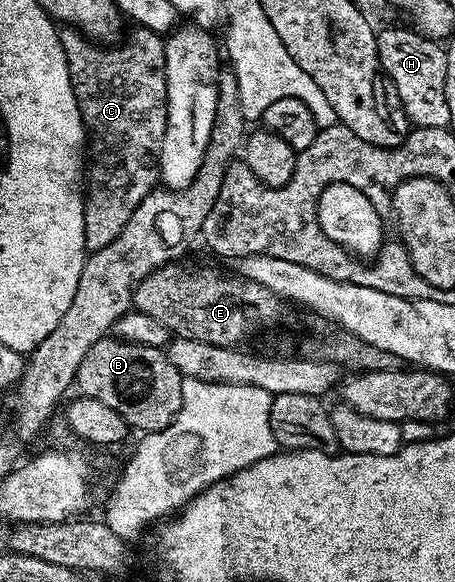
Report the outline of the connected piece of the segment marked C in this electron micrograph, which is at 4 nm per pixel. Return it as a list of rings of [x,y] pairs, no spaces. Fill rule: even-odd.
[[[66,27],[61,30],[64,55],[68,59],[68,71],[72,79],[72,91],[76,95],[76,103],[80,107],[80,115],[86,125],[88,176],[84,181],[84,196],[86,199],[84,203],[84,243],[87,250],[90,251],[100,247],[108,247],[108,243],[112,243],[112,239],[116,239],[116,235],[120,235],[120,231],[124,231],[124,223],[128,223],[128,219],[132,219],[132,211],[136,211],[136,207],[140,207],[142,200],[154,190],[160,181],[158,156],[162,150],[164,131],[166,130],[166,42],[163,34],[153,33],[151,29],[138,27],[133,31],[135,33],[130,38],[127,36],[121,43],[115,44],[113,47],[103,47],[101,44],[91,41],[81,29]]]

